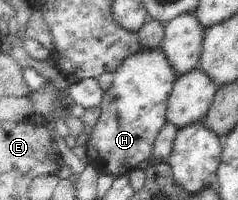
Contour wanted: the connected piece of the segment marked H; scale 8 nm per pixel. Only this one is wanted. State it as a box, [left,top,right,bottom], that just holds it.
[86,49,178,176]

